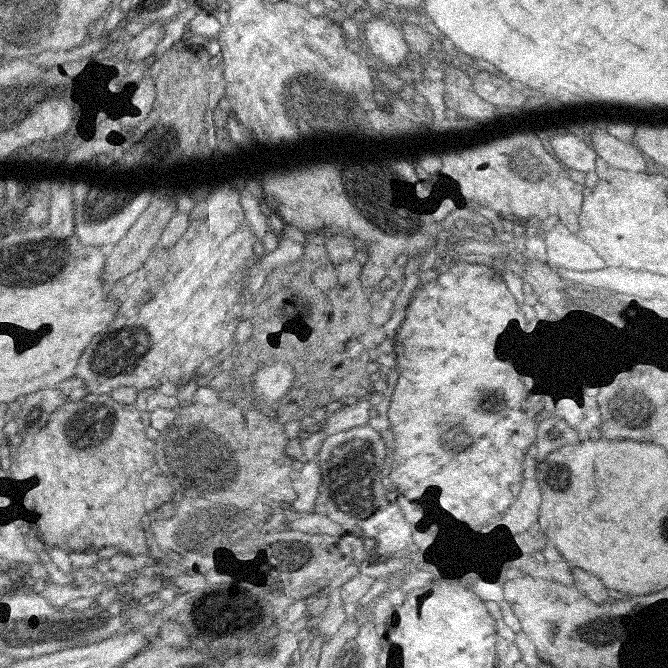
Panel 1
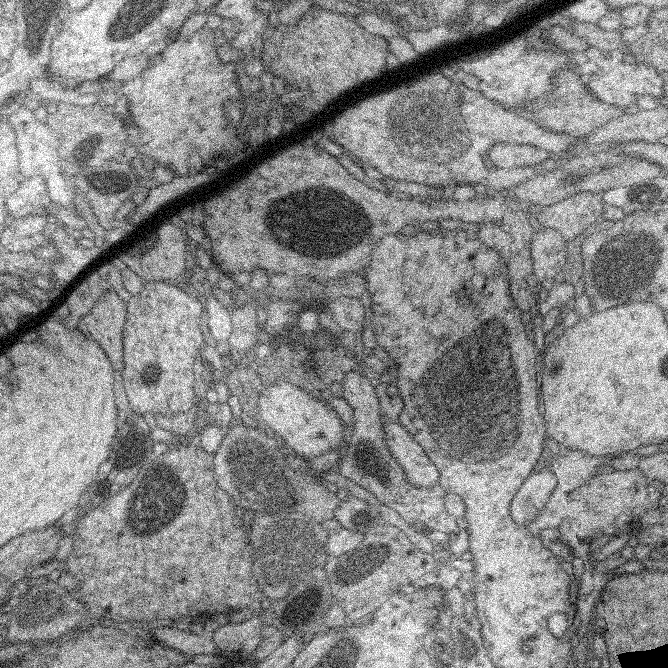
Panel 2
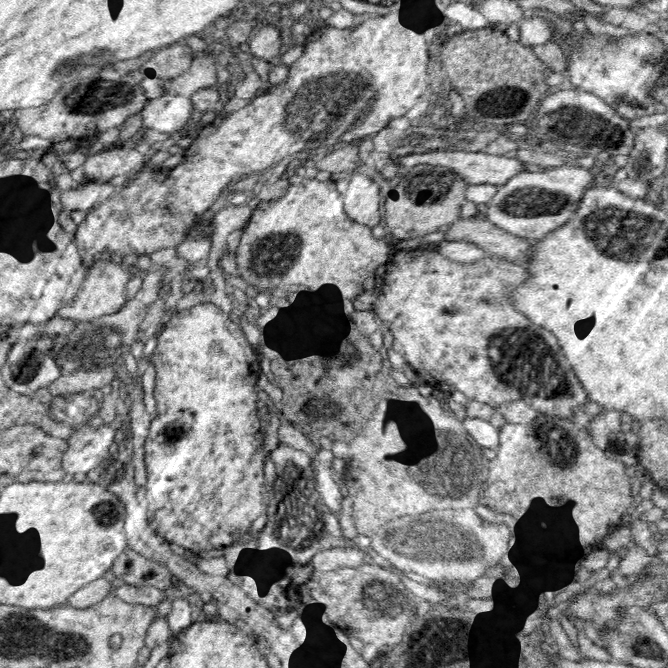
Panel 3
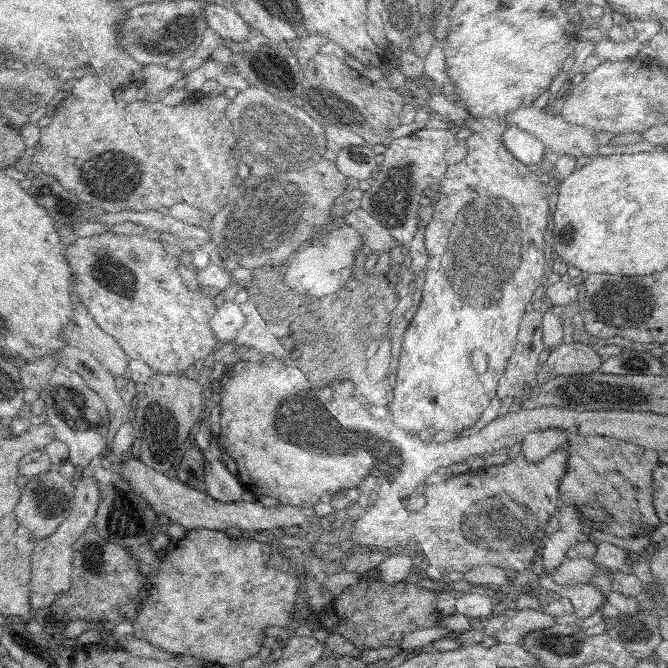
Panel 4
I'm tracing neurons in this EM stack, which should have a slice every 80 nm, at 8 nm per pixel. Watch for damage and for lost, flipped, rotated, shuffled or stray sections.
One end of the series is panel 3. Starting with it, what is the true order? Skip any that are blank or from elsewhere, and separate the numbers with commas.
3, 1, 4, 2

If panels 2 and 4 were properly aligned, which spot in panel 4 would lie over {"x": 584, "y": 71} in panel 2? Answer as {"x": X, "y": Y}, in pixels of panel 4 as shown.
{"x": 646, "y": 509}

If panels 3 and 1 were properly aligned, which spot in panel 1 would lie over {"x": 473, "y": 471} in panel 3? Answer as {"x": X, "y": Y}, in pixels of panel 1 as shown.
{"x": 174, "y": 467}

